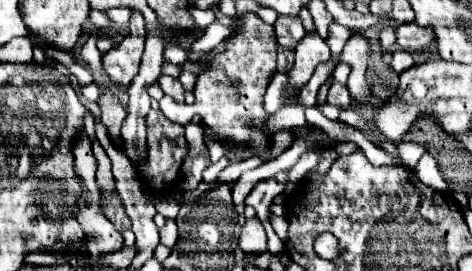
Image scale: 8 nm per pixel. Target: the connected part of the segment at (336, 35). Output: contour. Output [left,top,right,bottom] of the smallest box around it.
[325,21,351,60]

